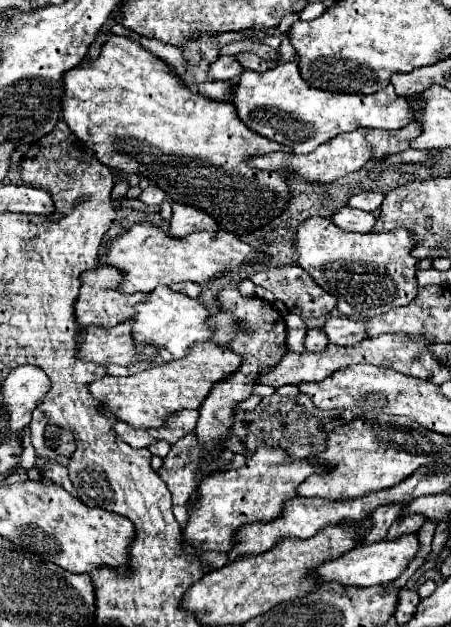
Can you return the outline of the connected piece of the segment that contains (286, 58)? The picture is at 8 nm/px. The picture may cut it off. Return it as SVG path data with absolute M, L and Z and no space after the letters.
M284 35L280 47L278 48L278 64L295 60L295 50L293 49L288 36Z

